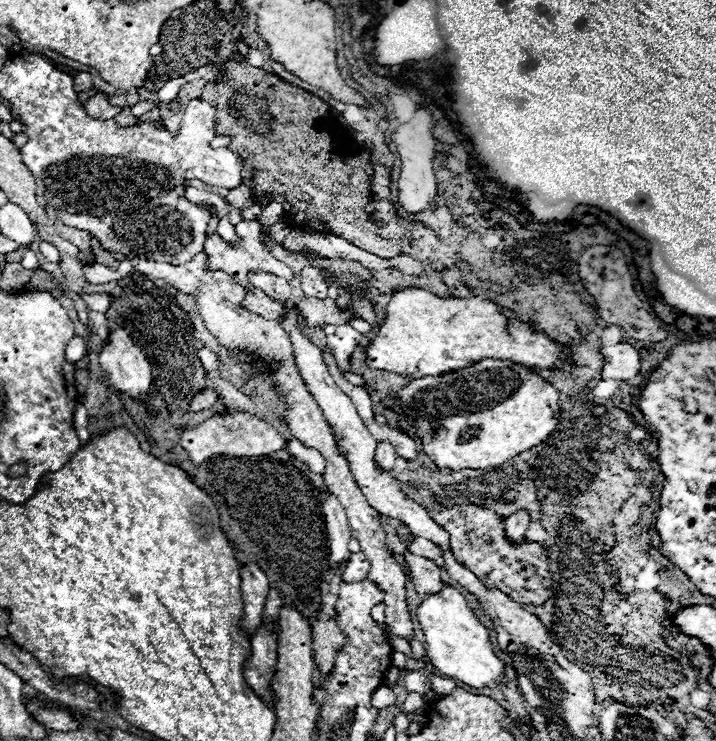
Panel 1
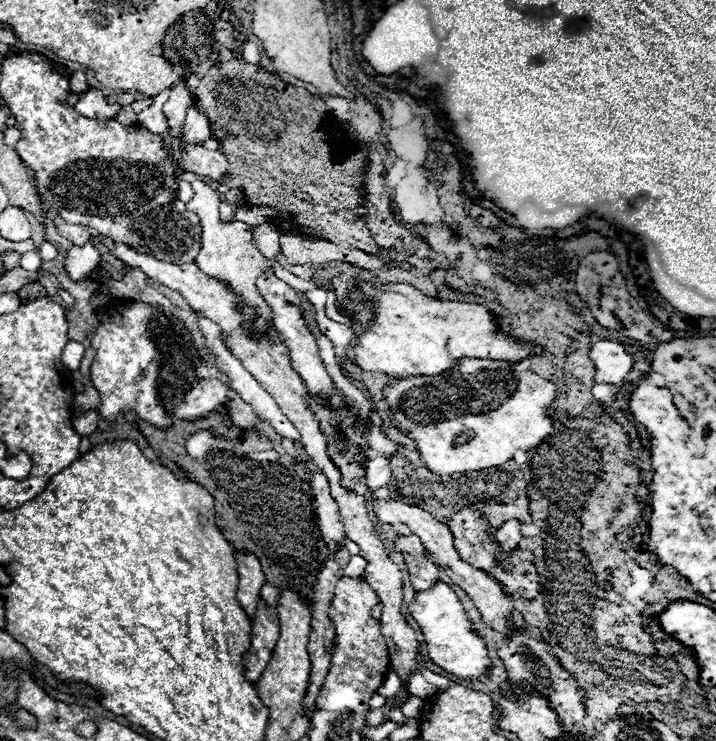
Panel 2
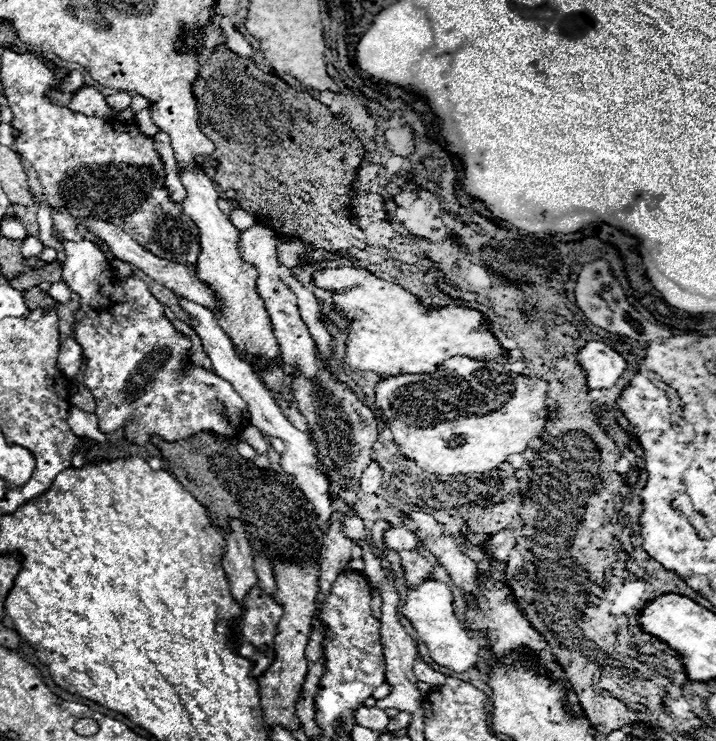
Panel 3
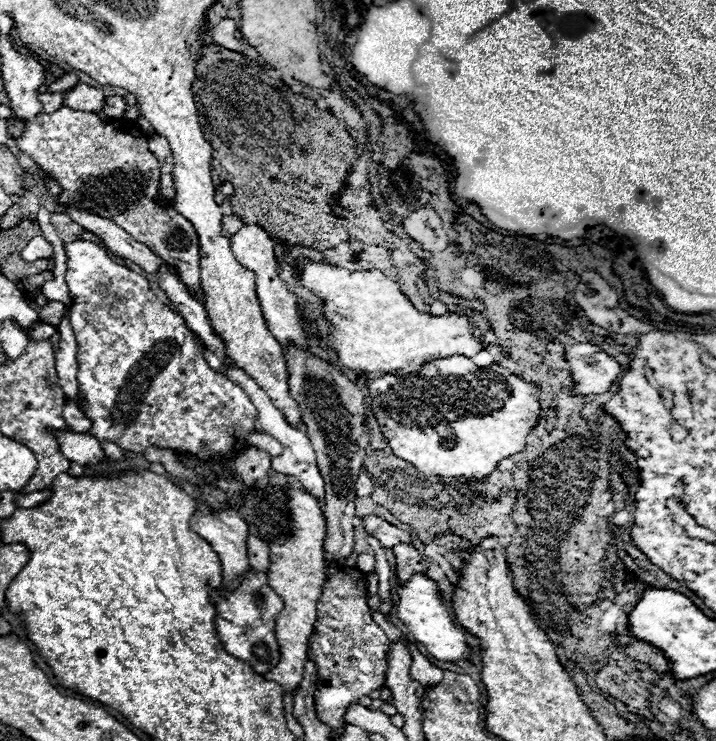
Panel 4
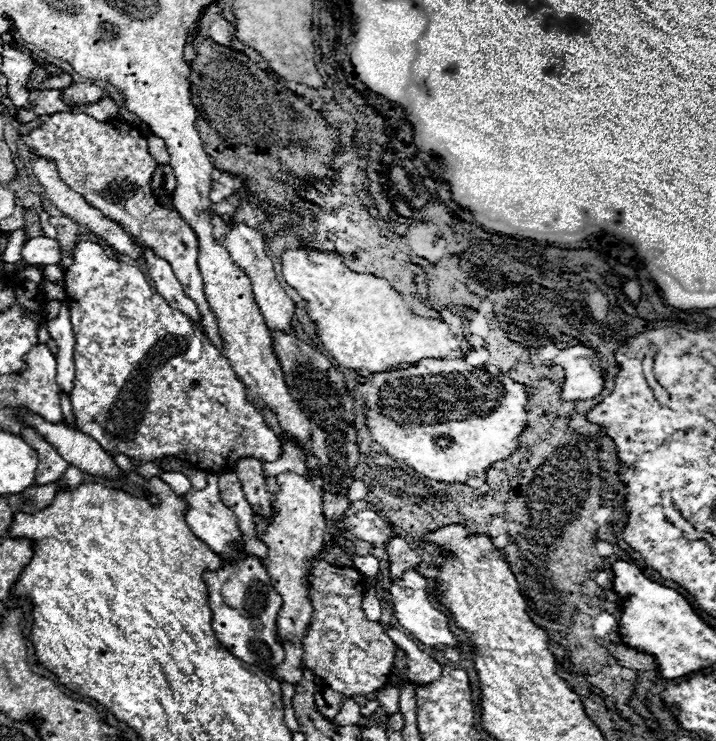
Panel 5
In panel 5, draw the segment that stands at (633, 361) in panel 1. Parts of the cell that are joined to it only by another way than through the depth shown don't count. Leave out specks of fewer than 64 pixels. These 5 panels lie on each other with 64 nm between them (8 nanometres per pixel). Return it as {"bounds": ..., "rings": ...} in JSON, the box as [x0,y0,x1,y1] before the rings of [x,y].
{"bounds":[548,346,604,402],"rings":[[[586,346],[566,348],[556,358],[548,360],[548,364],[560,364],[566,370],[560,398],[568,402],[598,396],[604,386],[602,368],[598,366],[598,362],[598,354]]]}

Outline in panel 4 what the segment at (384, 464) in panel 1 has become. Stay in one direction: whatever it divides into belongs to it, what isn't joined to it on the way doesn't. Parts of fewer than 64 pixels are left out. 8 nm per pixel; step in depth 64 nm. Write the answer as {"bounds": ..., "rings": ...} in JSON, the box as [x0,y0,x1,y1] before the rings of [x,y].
{"bounds":[356,474,372,498],"rings":[[[360,474],[360,478],[356,480],[356,498],[362,498],[362,496],[370,496],[372,494],[372,480],[368,474]]]}

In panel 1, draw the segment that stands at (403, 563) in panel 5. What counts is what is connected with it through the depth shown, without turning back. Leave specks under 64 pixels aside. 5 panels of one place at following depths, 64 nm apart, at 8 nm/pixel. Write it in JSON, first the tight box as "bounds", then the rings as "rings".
{"bounds":[404,552,444,594],"rings":[[[410,552],[404,554],[404,560],[408,564],[408,570],[418,594],[434,594],[442,588],[444,582],[440,578],[440,568],[432,560]]]}

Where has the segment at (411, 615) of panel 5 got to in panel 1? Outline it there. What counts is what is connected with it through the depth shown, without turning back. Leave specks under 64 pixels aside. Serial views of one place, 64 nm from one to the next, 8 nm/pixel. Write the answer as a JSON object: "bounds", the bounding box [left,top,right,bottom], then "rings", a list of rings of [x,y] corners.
{"bounds":[416,584,504,688],"rings":[[[444,584],[440,592],[430,594],[420,602],[416,618],[426,636],[426,656],[430,664],[436,666],[442,674],[456,678],[472,688],[490,686],[492,682],[502,680],[504,662],[492,652],[488,628],[478,620],[478,616],[468,606],[466,598],[458,590]]]}

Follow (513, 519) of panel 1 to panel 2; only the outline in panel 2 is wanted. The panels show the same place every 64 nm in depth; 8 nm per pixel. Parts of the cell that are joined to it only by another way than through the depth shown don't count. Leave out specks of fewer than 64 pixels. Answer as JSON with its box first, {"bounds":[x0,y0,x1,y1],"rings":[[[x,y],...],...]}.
{"bounds":[496,520,522,552],"rings":[[[510,520],[510,522],[506,522],[506,524],[496,532],[496,540],[500,540],[500,548],[502,548],[504,552],[510,552],[512,548],[518,546],[518,542],[520,542],[520,538],[522,538],[520,526],[522,526],[522,524],[520,524],[518,520]]]}

